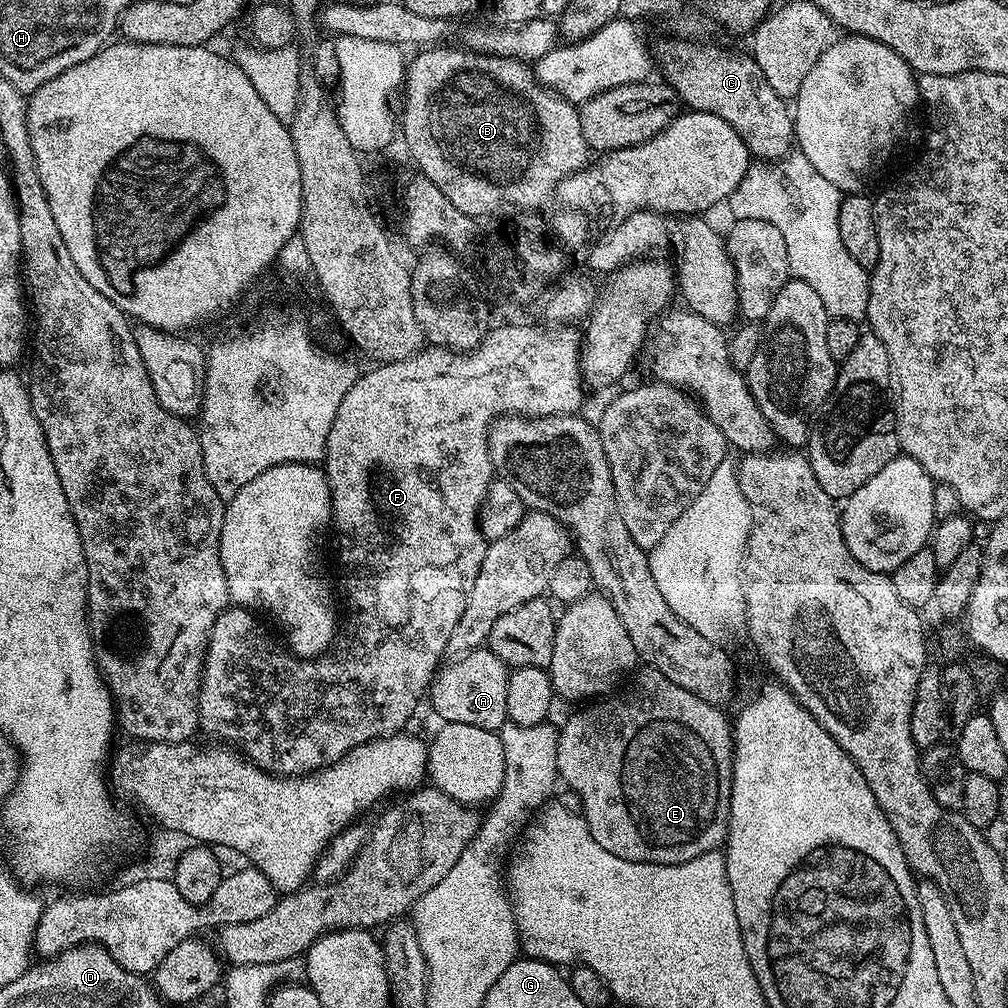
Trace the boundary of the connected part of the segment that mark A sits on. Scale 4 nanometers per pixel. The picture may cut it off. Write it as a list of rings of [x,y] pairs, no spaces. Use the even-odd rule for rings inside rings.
[[[482,647],[466,658],[451,661],[447,666],[448,669],[445,667],[433,679],[430,689],[432,708],[441,716],[440,720],[499,730],[508,720],[508,665],[501,662],[487,647]]]

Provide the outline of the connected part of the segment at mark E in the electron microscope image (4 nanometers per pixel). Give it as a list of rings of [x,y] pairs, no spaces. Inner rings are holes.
[[[645,667],[643,671],[640,673],[637,671],[631,677],[633,680],[629,688],[621,687],[615,694],[609,695],[607,698],[597,699],[584,706],[589,706],[589,708],[584,708],[581,712],[576,710],[571,713],[569,722],[564,728],[559,729],[556,737],[556,745],[558,746],[556,770],[559,779],[563,783],[565,780],[576,791],[576,796],[580,799],[581,806],[584,807],[582,809],[584,821],[588,823],[588,829],[594,842],[598,842],[598,846],[602,846],[602,850],[610,850],[610,854],[635,864],[681,864],[682,862],[690,862],[707,852],[715,852],[727,841],[726,774],[731,773],[734,759],[733,725],[730,723],[729,717],[727,720],[720,713],[723,711],[717,705],[702,702],[702,698],[690,694],[690,690],[682,690],[682,686],[674,686],[674,682],[670,682],[670,678],[658,674],[658,670]]]

